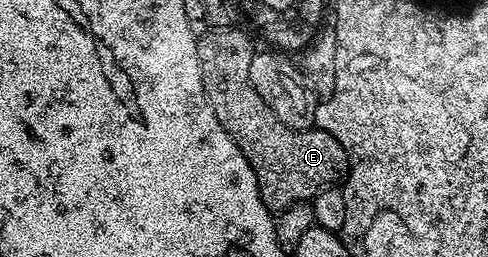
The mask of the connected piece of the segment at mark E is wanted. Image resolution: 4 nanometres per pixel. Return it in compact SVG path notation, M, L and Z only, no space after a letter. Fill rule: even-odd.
M240 27L214 29L197 38L197 58L203 79L203 91L215 119L243 151L243 159L257 180L259 195L271 211L280 211L300 201L312 202L323 189L344 182L349 171L349 157L339 139L327 131L310 127L300 131L287 127L259 99L251 87L253 41Z

